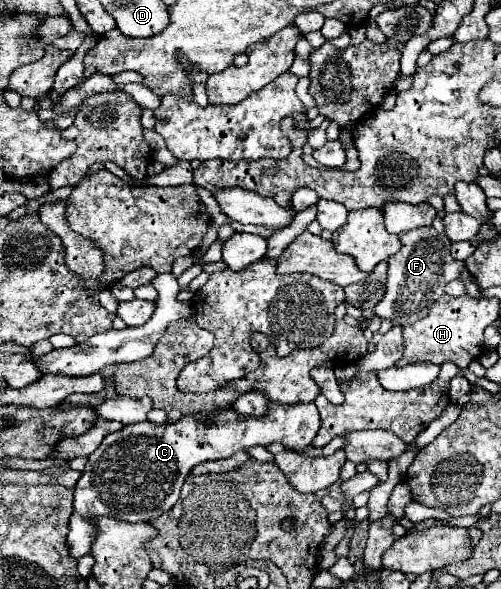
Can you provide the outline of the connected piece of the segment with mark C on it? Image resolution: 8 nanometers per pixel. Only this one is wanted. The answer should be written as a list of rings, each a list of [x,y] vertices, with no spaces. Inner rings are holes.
[[[269,402],[267,414],[263,416],[243,416],[235,408],[217,408],[207,416],[195,412],[167,424],[137,422],[107,434],[101,446],[87,458],[85,470],[75,484],[75,512],[67,536],[71,554],[81,558],[91,552],[95,540],[95,518],[99,516],[117,518],[121,522],[149,522],[163,512],[169,512],[179,500],[183,482],[197,464],[231,458],[253,446],[267,448],[273,442],[281,442],[287,450],[303,452],[311,446],[319,426],[321,420],[313,402]]]

